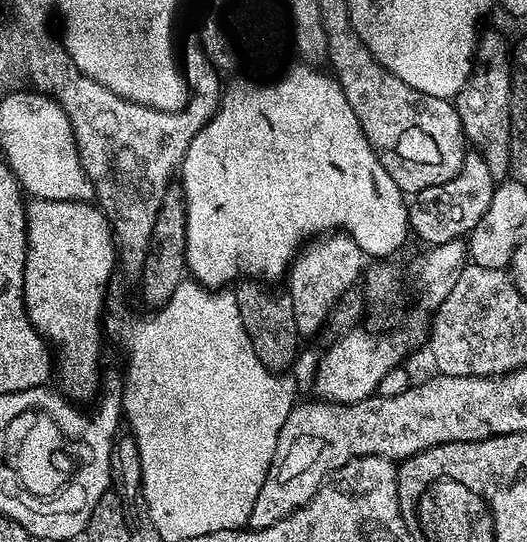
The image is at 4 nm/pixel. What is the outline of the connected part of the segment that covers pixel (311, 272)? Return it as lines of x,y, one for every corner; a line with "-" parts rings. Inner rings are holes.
327,233
307,242
299,250
298,258
288,272
288,294
299,336
314,335
321,327
327,326
334,306
344,297
344,293
355,290
367,263
368,256
360,249
360,245
356,245
354,238
345,233

